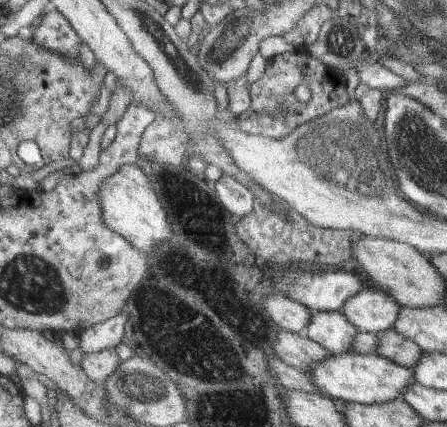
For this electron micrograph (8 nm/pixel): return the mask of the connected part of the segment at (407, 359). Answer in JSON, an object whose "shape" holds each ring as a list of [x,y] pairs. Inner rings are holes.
{"shape":[[[388,328],[380,333],[375,354],[400,367],[412,368],[418,362],[422,351],[410,338],[399,334],[394,328]]]}

